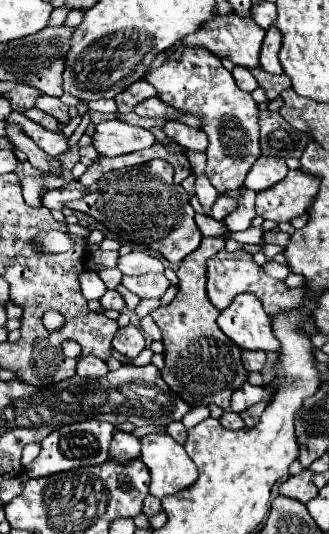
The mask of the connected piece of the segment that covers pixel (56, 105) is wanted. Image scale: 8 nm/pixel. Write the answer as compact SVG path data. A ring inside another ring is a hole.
M41 94L37 100L35 100L35 108L51 114L53 118L57 118L59 122L69 122L69 114L67 114L67 106L59 100L59 98L51 98L51 96L45 96Z

